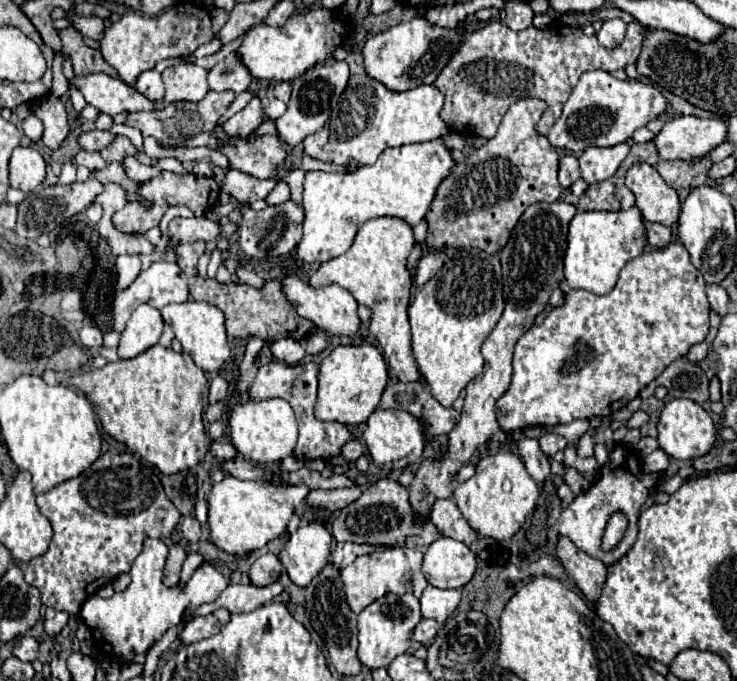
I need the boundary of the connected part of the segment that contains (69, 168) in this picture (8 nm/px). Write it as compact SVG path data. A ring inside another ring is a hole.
M66 162L62 166L62 174L58 176L56 186L68 186L68 184L74 184L74 182L76 182L76 168L70 162Z

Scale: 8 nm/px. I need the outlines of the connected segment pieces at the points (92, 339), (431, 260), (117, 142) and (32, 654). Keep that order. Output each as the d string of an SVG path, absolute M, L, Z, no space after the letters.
M86 324L82 330L80 330L80 342L86 346L86 348L100 348L102 346L102 332L92 326L92 324Z
M428 252L420 258L418 266L416 266L416 274L414 274L414 284L416 288L422 288L432 276L436 276L436 272L442 268L446 254L444 252Z
M116 136L112 144L108 144L108 148L102 148L100 150L100 156L112 164L112 162L118 162L118 164L124 164L124 158L126 156L134 156L138 162L142 162L144 166L154 166L158 160L156 158L150 158L146 156L142 150L138 150L136 146L132 146L132 142L126 138L126 136Z
M22 636L14 644L14 656L22 662L34 662L38 658L38 642L32 636Z

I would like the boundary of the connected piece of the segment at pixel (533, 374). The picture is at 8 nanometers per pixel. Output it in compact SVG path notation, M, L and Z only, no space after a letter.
M670 242L658 250L644 250L638 258L626 262L612 292L596 296L586 290L566 292L562 306L552 308L542 324L532 326L520 336L512 360L512 384L496 402L496 414L502 430L522 430L528 426L570 424L578 418L608 418L624 408L644 390L662 370L688 354L694 344L706 340L710 330L710 304L704 290L704 278L692 264L688 250L680 242Z

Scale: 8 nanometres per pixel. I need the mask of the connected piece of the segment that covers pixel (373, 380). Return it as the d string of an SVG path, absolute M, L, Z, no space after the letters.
M370 344L338 346L320 362L318 382L318 400L314 408L318 420L334 420L346 426L364 424L380 404L380 396L388 382L388 368L382 354Z

